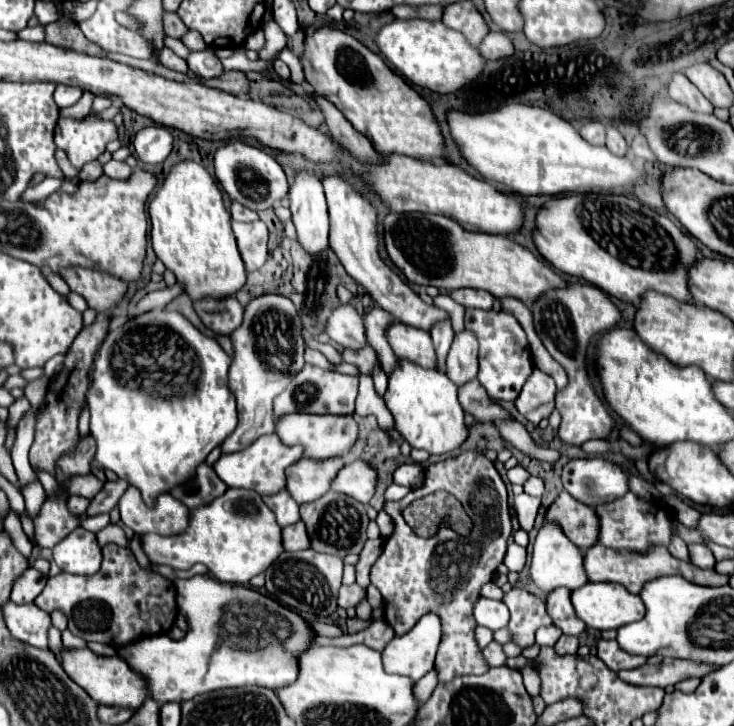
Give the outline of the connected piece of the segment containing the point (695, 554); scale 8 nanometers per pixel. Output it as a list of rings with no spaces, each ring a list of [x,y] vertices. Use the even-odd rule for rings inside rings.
[[[690,545],[690,553],[692,553],[692,563],[694,563],[696,567],[714,569],[716,559],[714,559],[714,555],[712,555],[710,549],[704,549],[702,545]]]

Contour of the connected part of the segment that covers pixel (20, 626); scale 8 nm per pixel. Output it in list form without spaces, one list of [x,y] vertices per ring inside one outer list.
[[[8,601],[8,605],[4,605],[4,619],[12,637],[38,649],[48,649],[48,629],[52,627],[52,619],[34,603],[16,605]]]

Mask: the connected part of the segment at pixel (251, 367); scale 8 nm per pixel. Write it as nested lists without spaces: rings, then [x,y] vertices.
[[[278,293],[254,297],[244,307],[242,325],[228,337],[234,347],[228,381],[238,403],[238,427],[222,443],[222,453],[242,451],[260,435],[274,433],[272,401],[290,385],[292,377],[302,371],[306,349],[306,341],[302,337],[302,317],[294,303]]]

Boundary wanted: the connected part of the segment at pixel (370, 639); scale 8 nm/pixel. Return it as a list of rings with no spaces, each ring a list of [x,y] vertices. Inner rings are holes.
[[[372,621],[364,631],[358,631],[356,635],[342,635],[342,637],[318,637],[318,645],[336,645],[336,647],[348,647],[354,643],[364,643],[376,651],[382,651],[394,637],[394,629],[384,621]]]

